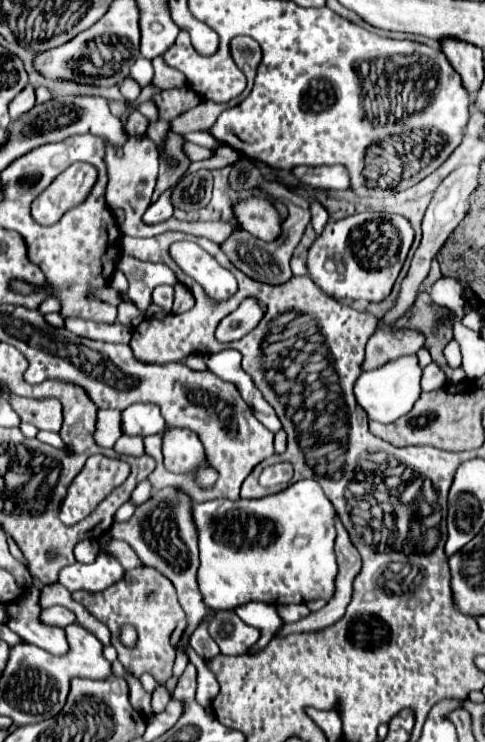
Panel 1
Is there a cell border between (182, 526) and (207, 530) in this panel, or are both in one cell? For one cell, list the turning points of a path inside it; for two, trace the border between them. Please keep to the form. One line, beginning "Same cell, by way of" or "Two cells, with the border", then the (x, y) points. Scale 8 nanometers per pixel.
Two cells, with the border (193, 504), (191, 516), (196, 526), (199, 543), (197, 582), (199, 592), (207, 608)

